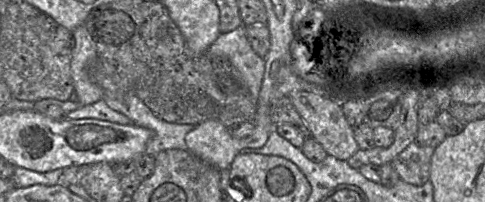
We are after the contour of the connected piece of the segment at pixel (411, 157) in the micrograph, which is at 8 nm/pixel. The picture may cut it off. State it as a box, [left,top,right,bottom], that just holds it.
[391,142,434,186]

